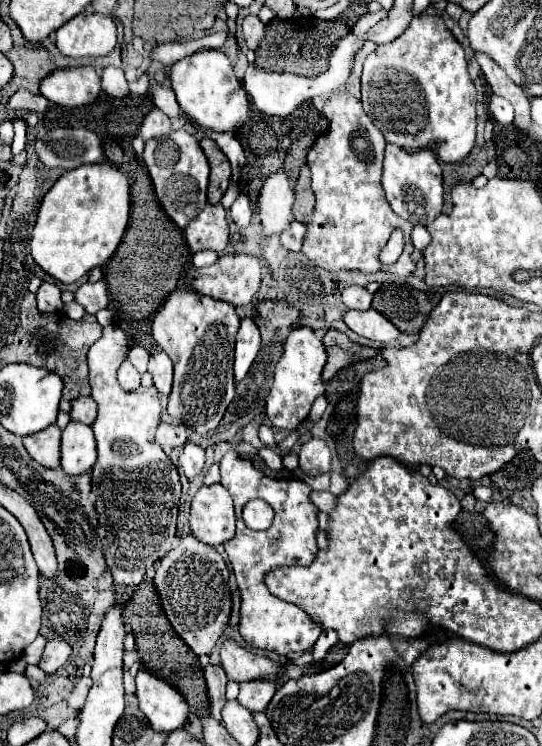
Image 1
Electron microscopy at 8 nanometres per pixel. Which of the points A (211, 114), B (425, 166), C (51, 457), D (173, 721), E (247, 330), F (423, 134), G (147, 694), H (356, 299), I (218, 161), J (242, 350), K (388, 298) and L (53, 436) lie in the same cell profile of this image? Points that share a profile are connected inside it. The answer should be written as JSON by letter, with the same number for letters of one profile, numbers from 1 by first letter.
{"A":1,"B":2,"C":3,"D":4,"E":5,"F":6,"G":4,"H":7,"I":8,"J":5,"K":9,"L":3}

